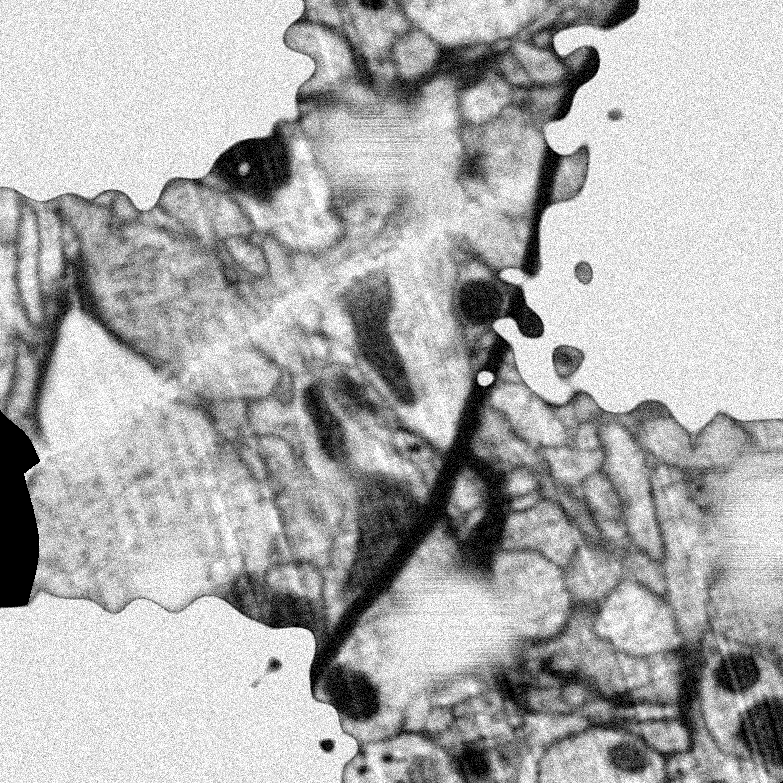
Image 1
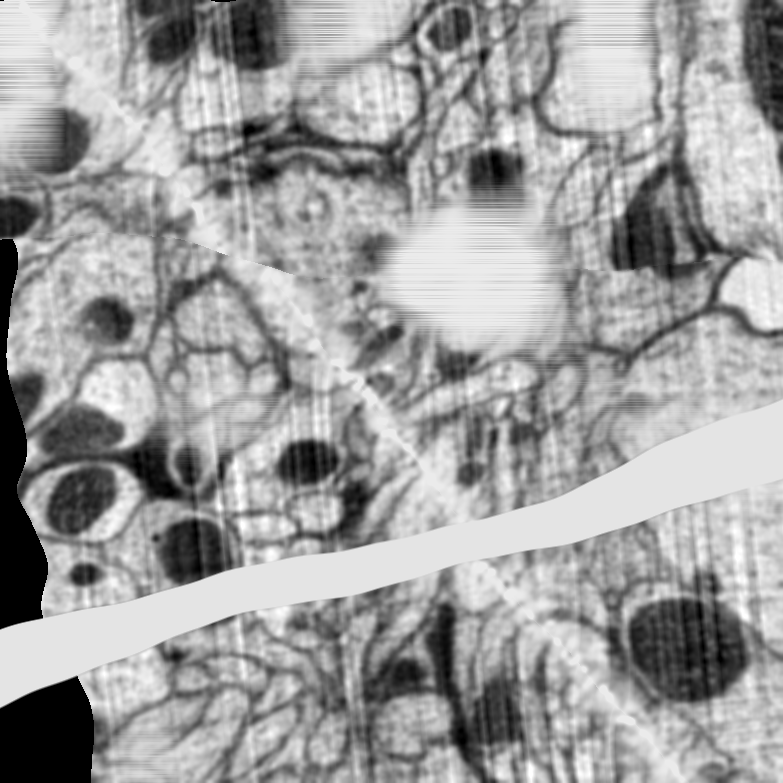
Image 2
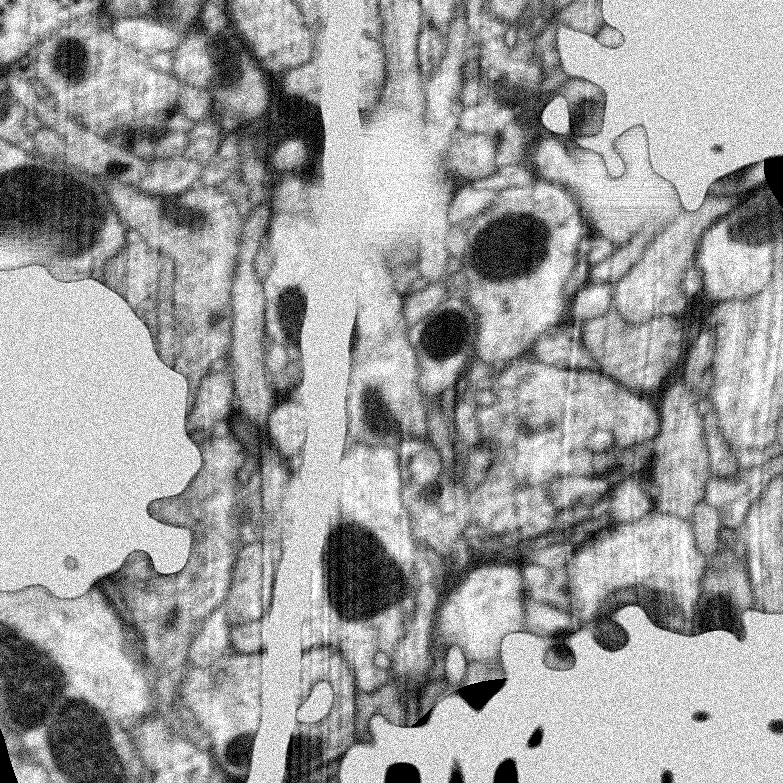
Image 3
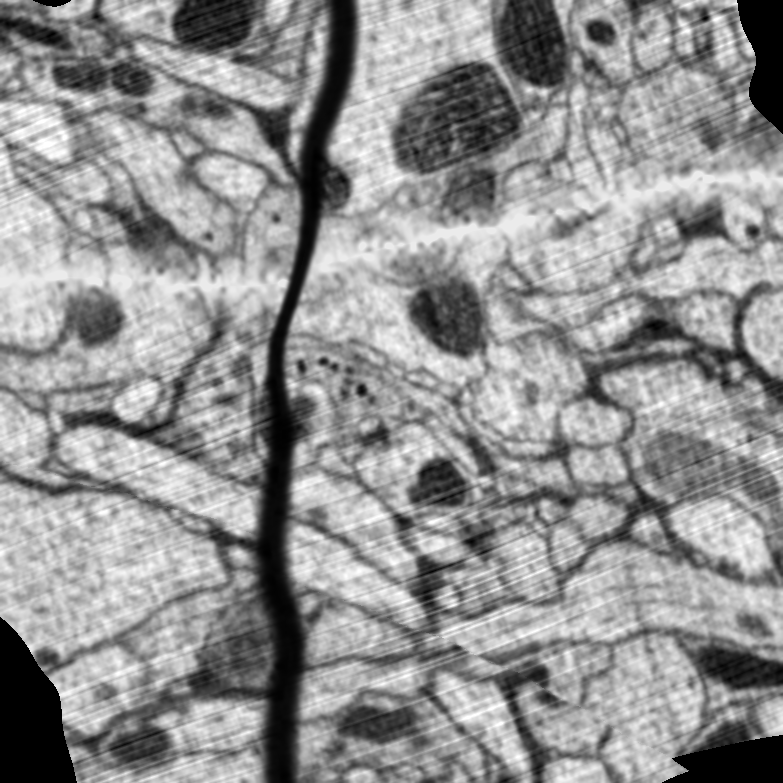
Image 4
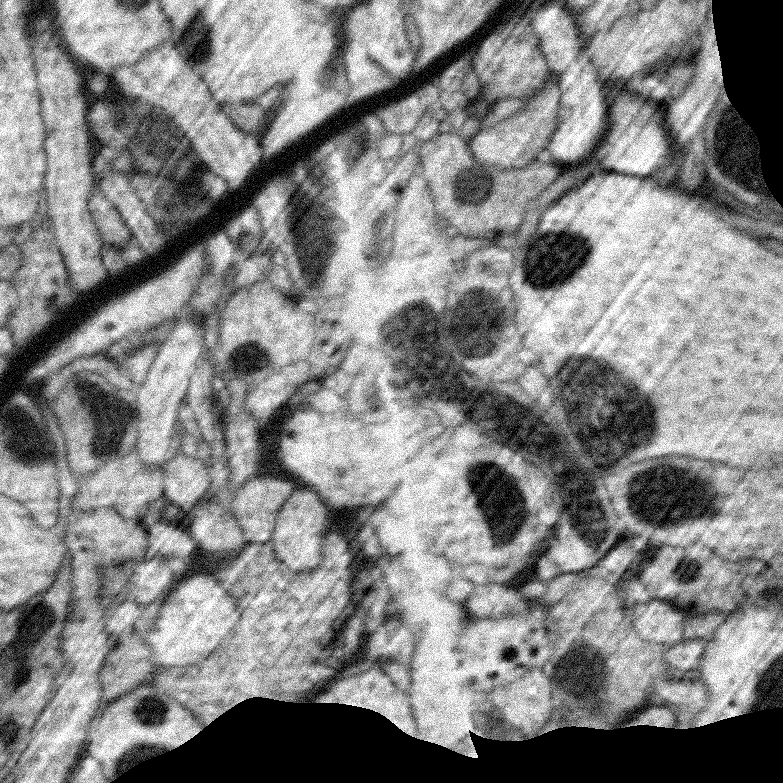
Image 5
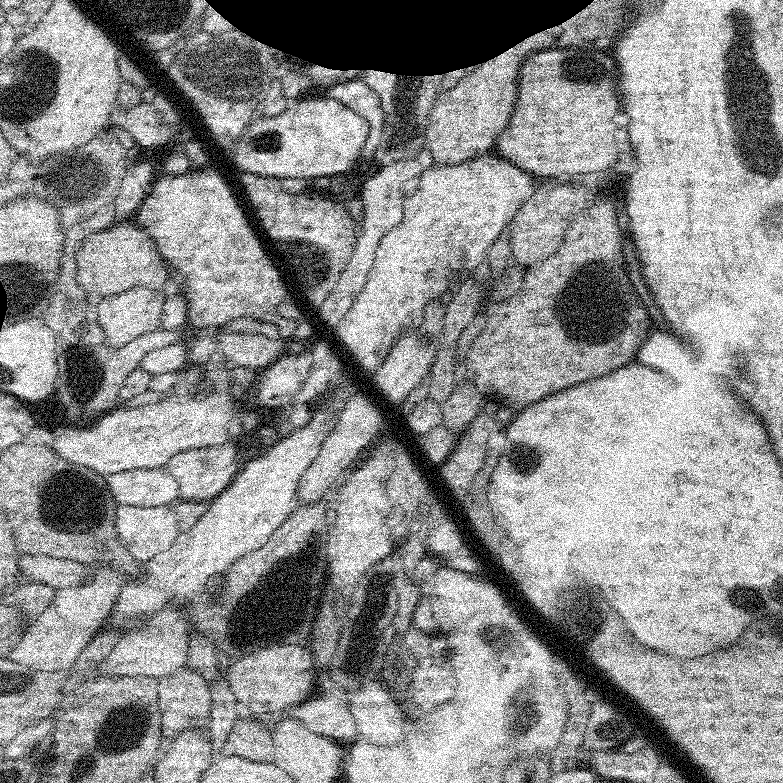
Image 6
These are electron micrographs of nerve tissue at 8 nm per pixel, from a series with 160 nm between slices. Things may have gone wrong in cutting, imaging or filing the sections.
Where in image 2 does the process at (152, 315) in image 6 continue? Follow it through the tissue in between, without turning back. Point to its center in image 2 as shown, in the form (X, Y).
(219, 377)

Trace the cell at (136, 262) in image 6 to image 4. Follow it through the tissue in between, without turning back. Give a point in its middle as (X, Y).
(344, 632)

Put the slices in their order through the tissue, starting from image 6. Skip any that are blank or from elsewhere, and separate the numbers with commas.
6, 2, 3, 1, 5, 4

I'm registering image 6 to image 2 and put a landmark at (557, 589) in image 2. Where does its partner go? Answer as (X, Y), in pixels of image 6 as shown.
(459, 552)

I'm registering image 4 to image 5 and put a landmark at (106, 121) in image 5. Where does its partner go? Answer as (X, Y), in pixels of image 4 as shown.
(242, 683)

